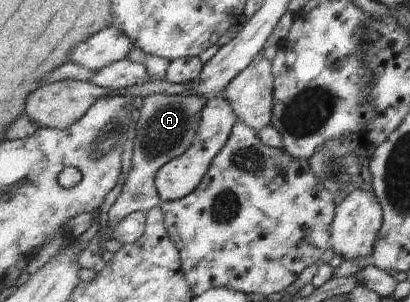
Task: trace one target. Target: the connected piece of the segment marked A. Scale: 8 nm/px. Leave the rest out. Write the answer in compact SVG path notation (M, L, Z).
M189 92L182 94L165 95L163 93L150 94L143 97L140 116L134 125L135 136L133 138L132 168L122 188L118 199L109 210L107 225L100 227L99 240L95 253L103 253L103 237L114 238L115 227L131 213L137 211L148 212L162 205L163 201L157 191L154 180L158 171L173 159L181 157L189 151L199 125L201 125L201 113L208 99Z

